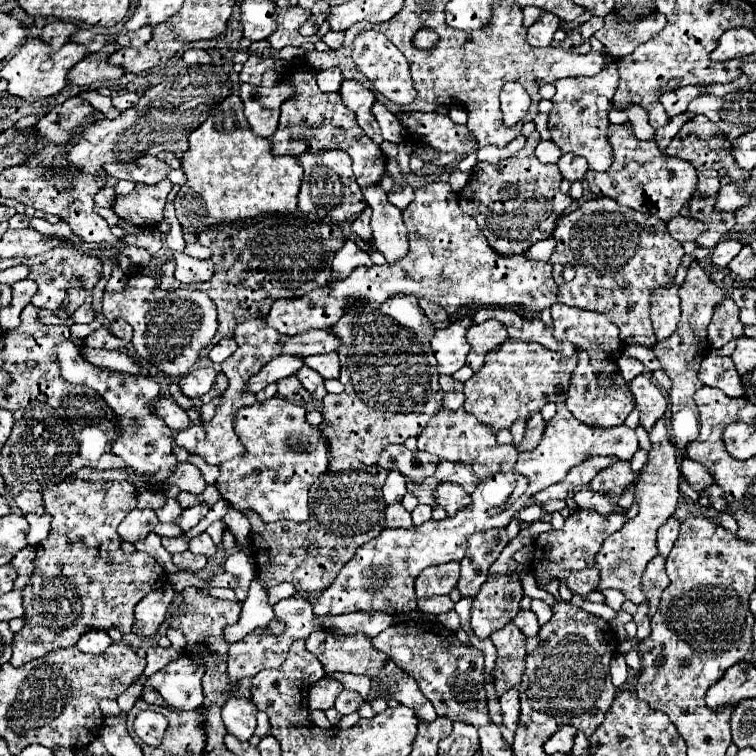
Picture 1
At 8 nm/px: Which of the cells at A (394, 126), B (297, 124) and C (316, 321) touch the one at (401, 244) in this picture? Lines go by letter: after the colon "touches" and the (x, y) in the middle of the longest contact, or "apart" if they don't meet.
A: apart
B: touches (370, 187)
C: touches (404, 253)

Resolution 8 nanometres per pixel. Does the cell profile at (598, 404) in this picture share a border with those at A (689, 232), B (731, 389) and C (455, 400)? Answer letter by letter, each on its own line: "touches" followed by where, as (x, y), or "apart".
A: apart
B: apart
C: apart

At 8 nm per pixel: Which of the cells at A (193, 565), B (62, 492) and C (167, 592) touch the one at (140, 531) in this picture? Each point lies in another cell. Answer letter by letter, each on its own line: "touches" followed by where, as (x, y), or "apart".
A: apart
B: touches (121, 522)
C: apart

